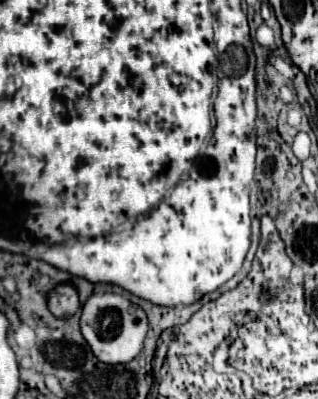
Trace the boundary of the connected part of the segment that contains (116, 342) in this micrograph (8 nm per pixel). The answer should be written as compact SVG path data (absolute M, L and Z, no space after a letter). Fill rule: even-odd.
M96 293L84 303L80 329L98 361L118 365L118 363L132 361L142 351L144 337L148 331L148 319L140 307L132 307L132 303L122 295Z

